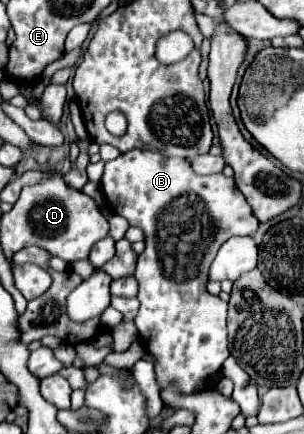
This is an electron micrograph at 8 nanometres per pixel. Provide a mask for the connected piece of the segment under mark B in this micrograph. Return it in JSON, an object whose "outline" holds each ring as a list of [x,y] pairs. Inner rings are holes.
{"outline":[[[129,150],[125,154],[121,154],[119,158],[111,160],[105,164],[105,172],[101,176],[101,190],[105,194],[105,200],[107,200],[107,206],[115,212],[115,214],[121,214],[123,218],[127,218],[127,222],[131,226],[137,226],[143,230],[145,234],[145,250],[139,254],[139,260],[137,260],[137,272],[135,272],[135,278],[139,282],[139,302],[141,302],[141,308],[139,308],[139,314],[135,318],[135,326],[139,328],[139,338],[141,342],[145,342],[147,346],[147,352],[151,352],[155,358],[157,358],[157,364],[155,364],[155,372],[157,372],[157,380],[159,380],[159,386],[165,388],[169,382],[177,382],[177,386],[183,390],[183,392],[189,392],[193,394],[197,384],[203,380],[203,378],[209,378],[209,374],[215,374],[221,364],[225,362],[225,358],[229,356],[229,350],[227,350],[227,302],[223,302],[221,298],[217,296],[211,296],[205,288],[207,284],[207,274],[209,274],[209,266],[211,266],[211,260],[215,258],[217,250],[221,248],[221,244],[225,240],[229,240],[231,236],[253,236],[259,222],[257,218],[253,216],[253,210],[249,208],[245,196],[237,190],[235,186],[235,180],[233,178],[227,178],[223,174],[211,174],[211,176],[199,176],[191,170],[191,164],[187,160],[181,160],[181,158],[167,158],[163,156],[161,152],[153,152],[153,150]]]}

